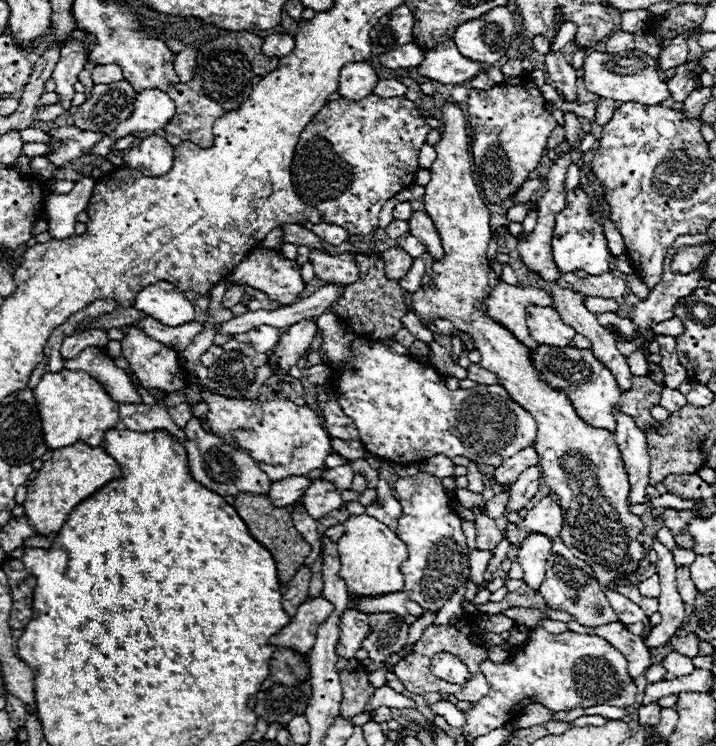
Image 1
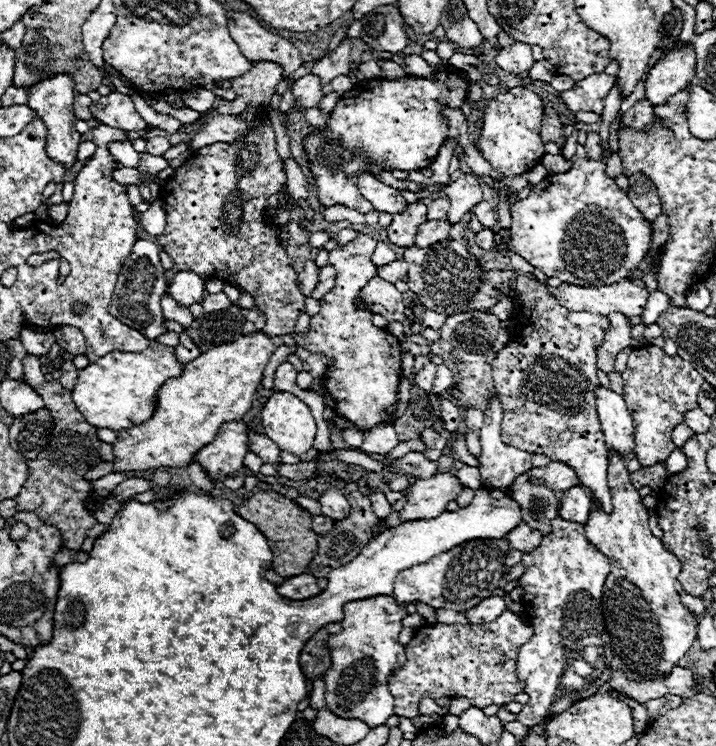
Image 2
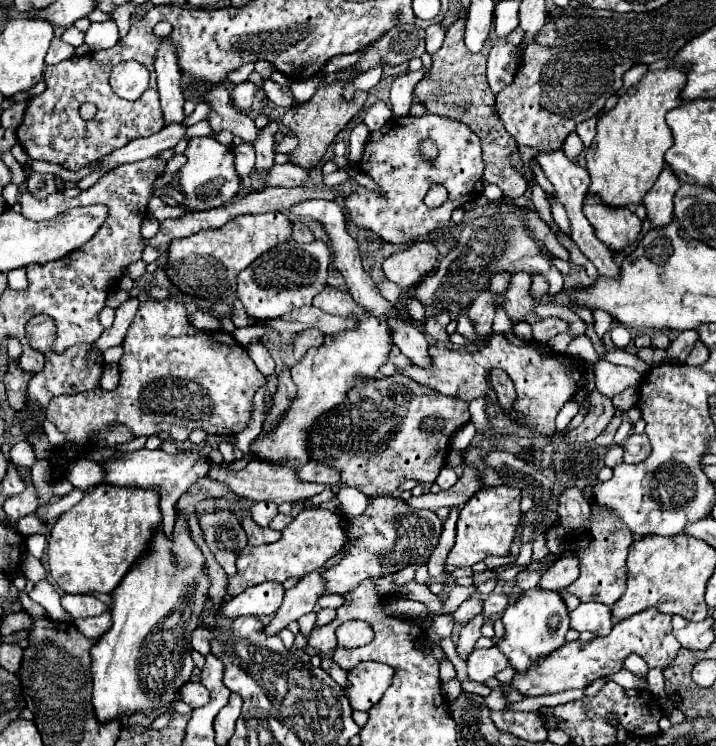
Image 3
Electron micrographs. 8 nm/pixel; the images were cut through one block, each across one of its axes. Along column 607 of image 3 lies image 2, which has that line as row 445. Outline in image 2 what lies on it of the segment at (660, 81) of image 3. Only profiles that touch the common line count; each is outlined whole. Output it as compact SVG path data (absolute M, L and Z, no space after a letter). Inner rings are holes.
M262 330L240 336L228 346L202 352L184 366L180 378L170 378L160 388L156 414L140 426L120 430L114 446L114 466L122 470L154 470L162 466L182 468L192 462L192 454L210 444L222 422L242 420L250 410L254 394L262 382L262 372L278 346L294 346L292 336L268 336Z

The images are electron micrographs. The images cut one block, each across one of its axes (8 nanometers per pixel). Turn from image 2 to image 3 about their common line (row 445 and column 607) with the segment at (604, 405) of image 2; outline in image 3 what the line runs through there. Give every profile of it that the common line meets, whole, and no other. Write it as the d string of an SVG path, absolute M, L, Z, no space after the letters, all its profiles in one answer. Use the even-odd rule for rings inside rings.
M598 602L580 604L574 612L570 612L570 628L584 632L590 630L596 636L608 636L614 626L612 610Z

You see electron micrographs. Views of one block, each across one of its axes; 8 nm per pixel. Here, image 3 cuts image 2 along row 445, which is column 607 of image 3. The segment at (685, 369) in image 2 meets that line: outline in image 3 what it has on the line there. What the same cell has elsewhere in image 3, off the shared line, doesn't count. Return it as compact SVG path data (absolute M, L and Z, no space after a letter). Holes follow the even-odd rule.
M648 608L644 612L632 614L630 618L624 618L616 622L612 632L608 636L596 636L588 642L574 640L566 642L562 648L558 648L552 656L546 656L536 664L536 668L530 668L526 676L514 676L512 686L520 690L526 696L542 696L542 694L558 694L564 690L574 688L586 688L592 680L618 672L624 666L624 660L630 654L638 654L650 668L668 668L668 664L674 662L680 644L672 636L672 616L658 612L658 608Z

